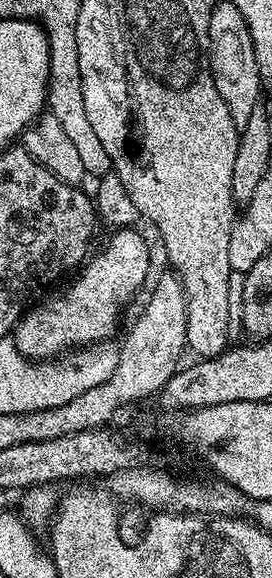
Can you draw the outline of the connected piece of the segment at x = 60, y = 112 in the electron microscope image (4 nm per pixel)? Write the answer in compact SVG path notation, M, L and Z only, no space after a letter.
M72 20L72 36L52 36L52 28L44 29L44 32L47 34L50 62L47 109L61 123L62 130L77 149L85 173L92 175L108 172L111 169L111 160L99 141L98 134L94 133L90 118L86 117L85 103L82 100L81 71L78 70L77 22Z

